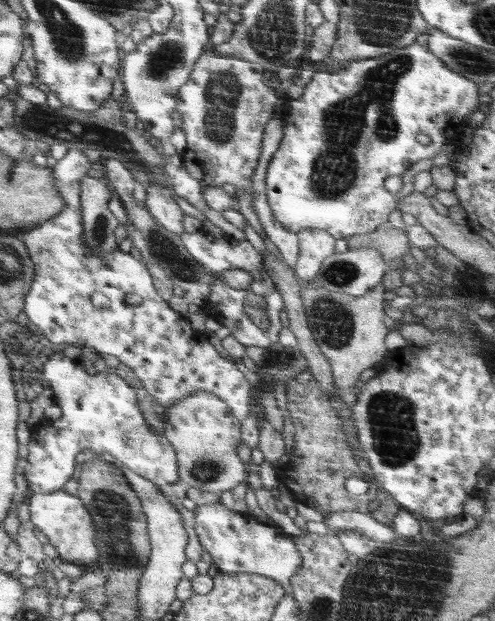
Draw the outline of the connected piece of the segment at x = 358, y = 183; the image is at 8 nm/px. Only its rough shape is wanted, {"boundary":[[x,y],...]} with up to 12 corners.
{"boundary":[[416,42],[320,66],[266,171],[275,220],[337,240],[395,209],[475,82]]}

